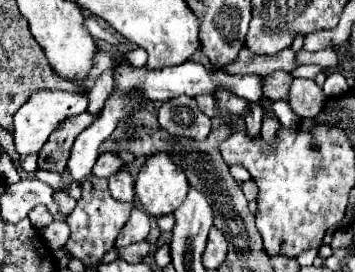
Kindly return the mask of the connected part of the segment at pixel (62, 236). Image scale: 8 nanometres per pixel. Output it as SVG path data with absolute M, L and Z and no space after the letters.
M56 220L46 227L44 238L50 249L63 248L69 238L70 230L65 221Z

